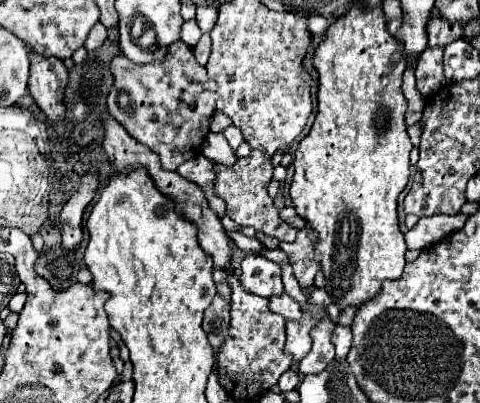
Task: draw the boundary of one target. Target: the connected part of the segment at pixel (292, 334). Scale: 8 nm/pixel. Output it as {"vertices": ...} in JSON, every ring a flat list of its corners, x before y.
{"vertices":[[302,316,300,322,286,324,286,348,284,352,294,358,294,362,300,362,310,352,310,316]]}

